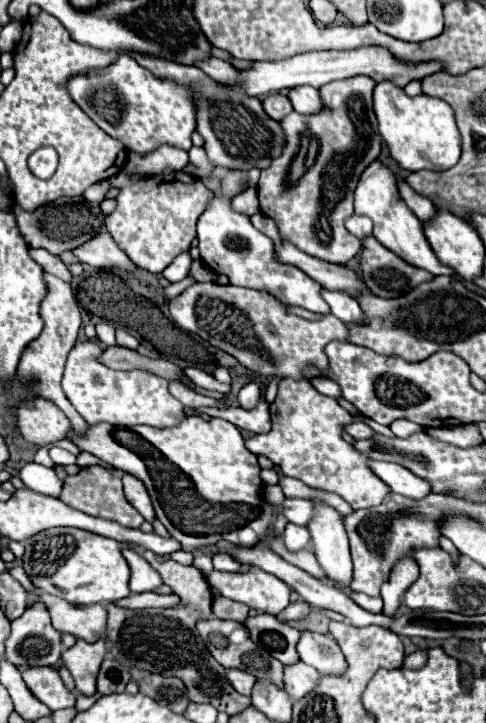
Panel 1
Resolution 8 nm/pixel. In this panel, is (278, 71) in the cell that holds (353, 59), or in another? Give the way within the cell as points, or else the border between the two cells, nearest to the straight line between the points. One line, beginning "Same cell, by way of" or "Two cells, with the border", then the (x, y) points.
Same cell, by way of (315, 66)

